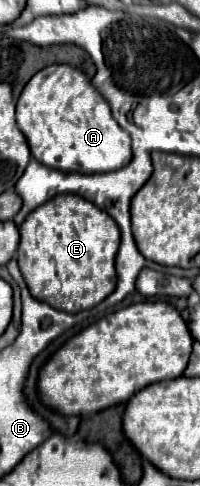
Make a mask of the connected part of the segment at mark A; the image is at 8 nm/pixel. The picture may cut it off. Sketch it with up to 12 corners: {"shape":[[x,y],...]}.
{"shape":[[46,66],[16,102],[32,158],[112,172],[130,136],[78,68]]}

